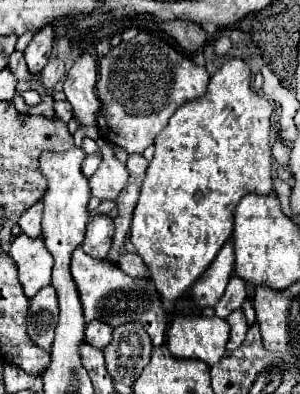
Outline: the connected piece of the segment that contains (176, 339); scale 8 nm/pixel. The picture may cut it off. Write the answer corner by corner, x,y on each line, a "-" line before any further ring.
218,316
174,318
166,332
166,346
172,356
182,360
202,360
208,366
216,364
228,342
230,326

